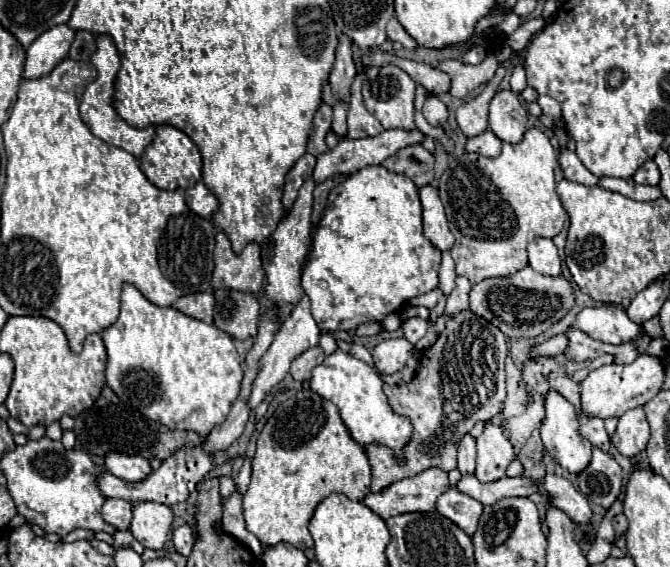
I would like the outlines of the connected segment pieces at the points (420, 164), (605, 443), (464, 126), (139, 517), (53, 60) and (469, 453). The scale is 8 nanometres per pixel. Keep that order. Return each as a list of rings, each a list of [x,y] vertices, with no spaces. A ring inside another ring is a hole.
[[[415,144],[399,150],[395,156],[387,158],[381,166],[385,166],[389,172],[397,172],[411,178],[421,188],[425,184],[431,184],[433,164],[435,164],[433,154],[427,152],[421,144]]]
[[[585,418],[585,420],[581,420],[579,434],[581,434],[583,438],[587,438],[593,446],[601,448],[603,452],[609,450],[611,440],[609,440],[609,434],[607,434],[601,418]]]
[[[507,62],[497,68],[495,76],[489,80],[489,84],[483,88],[483,92],[479,96],[475,96],[473,100],[469,100],[461,108],[457,108],[457,112],[455,112],[457,124],[467,138],[473,138],[487,130],[487,106],[489,106],[491,98],[495,96],[499,82],[505,76],[505,66],[507,66]]]
[[[157,502],[133,504],[133,520],[129,530],[133,538],[139,540],[145,548],[151,550],[163,548],[171,524],[173,524],[173,510],[169,506]]]
[[[67,24],[53,26],[43,32],[25,52],[23,78],[41,78],[49,74],[49,70],[53,70],[57,62],[67,58],[73,36],[75,32]]]
[[[465,434],[459,442],[459,470],[461,474],[473,474],[475,472],[475,438],[471,434]]]

